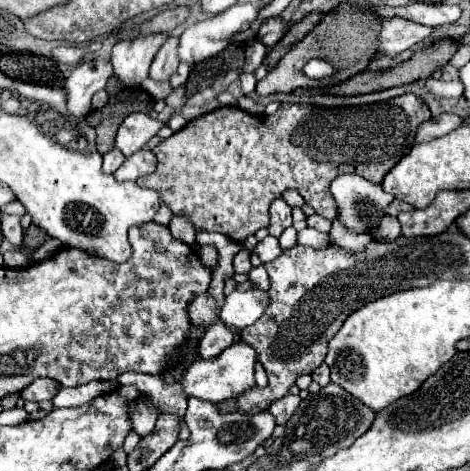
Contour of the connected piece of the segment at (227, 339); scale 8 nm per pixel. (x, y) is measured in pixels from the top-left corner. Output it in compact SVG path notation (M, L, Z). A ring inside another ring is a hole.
M216 324L216 326L208 328L208 332L204 334L204 338L200 340L198 350L200 350L200 356L202 358L216 358L232 342L234 342L232 332L224 324Z

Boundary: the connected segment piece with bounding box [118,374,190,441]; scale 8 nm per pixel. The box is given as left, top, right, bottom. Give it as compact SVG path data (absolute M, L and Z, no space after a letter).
M120 374L118 384L134 384L138 390L160 410L180 416L179 439L188 440L190 432L184 422L187 409L187 396L182 394L182 382L176 380L166 386L164 378L158 374Z

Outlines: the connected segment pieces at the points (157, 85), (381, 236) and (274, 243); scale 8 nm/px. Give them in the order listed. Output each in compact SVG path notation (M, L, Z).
M146 78L146 82L142 82L142 88L156 100L166 100L174 90L170 82L152 82L152 78Z
M384 216L380 226L374 230L374 238L376 240L392 240L392 238L398 238L400 234L400 222L396 220L396 216Z
M266 236L262 242L258 242L258 244L254 246L252 252L258 254L258 258L262 260L262 264L266 264L266 262L274 260L276 256L280 256L282 248L280 248L280 244L278 244L278 238L274 238L274 236Z

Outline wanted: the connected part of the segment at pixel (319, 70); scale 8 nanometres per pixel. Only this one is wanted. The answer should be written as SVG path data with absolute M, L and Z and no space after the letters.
M310 60L304 66L304 74L308 78L326 78L334 74L334 66L330 66L326 60Z

